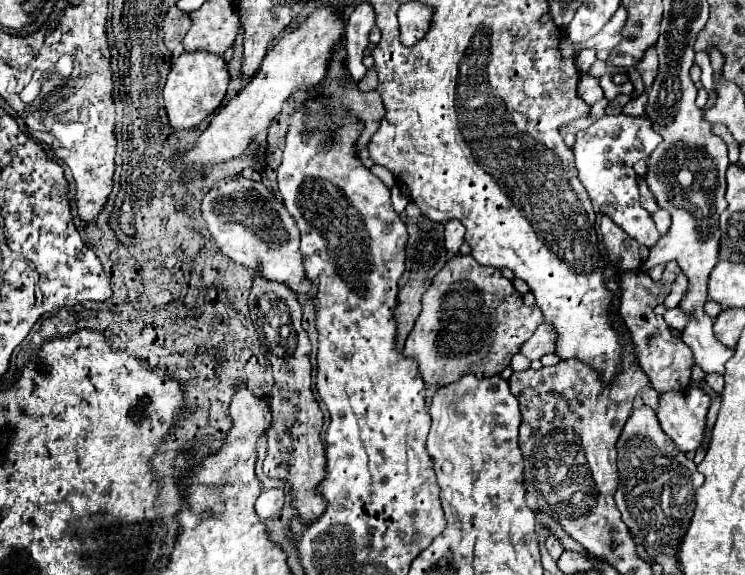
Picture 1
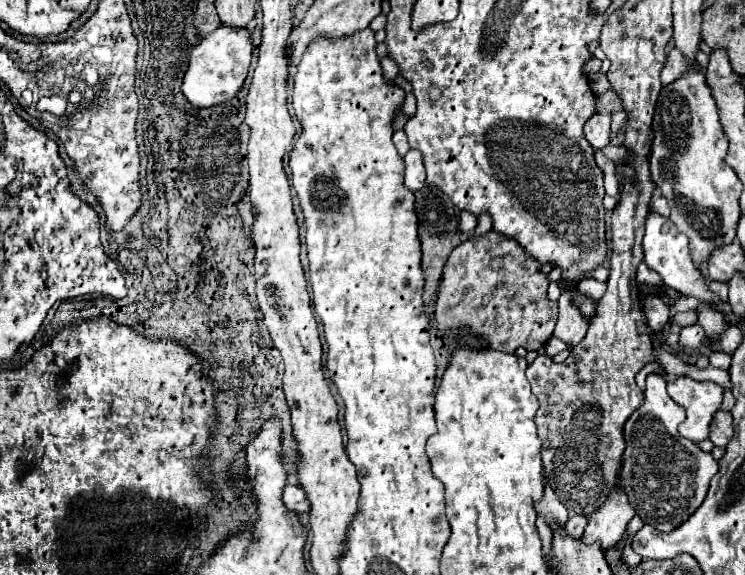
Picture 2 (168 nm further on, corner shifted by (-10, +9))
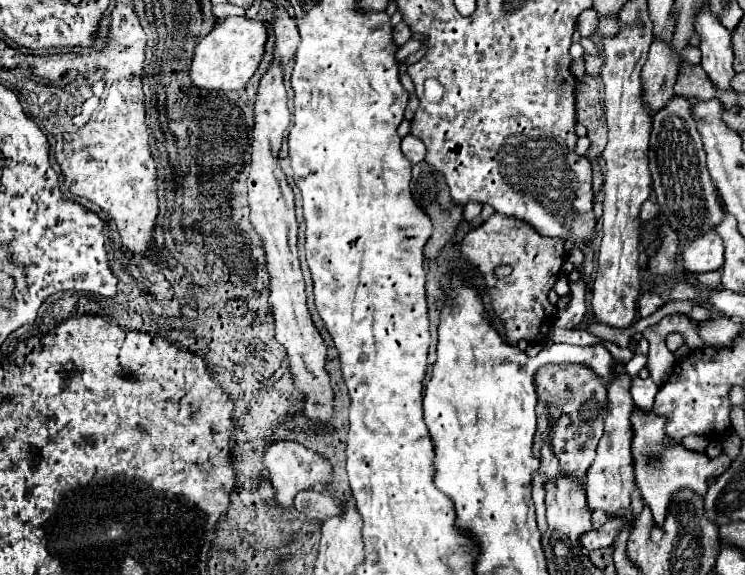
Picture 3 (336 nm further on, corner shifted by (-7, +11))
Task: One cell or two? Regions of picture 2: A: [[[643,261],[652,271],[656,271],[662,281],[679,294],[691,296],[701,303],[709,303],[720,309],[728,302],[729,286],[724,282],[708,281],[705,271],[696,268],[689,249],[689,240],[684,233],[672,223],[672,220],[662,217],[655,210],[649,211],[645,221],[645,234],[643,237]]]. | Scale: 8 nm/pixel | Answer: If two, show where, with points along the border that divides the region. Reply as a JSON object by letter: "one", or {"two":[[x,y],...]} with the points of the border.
{"A":{"two":[[709,281],[707,286],[725,304]]}}

